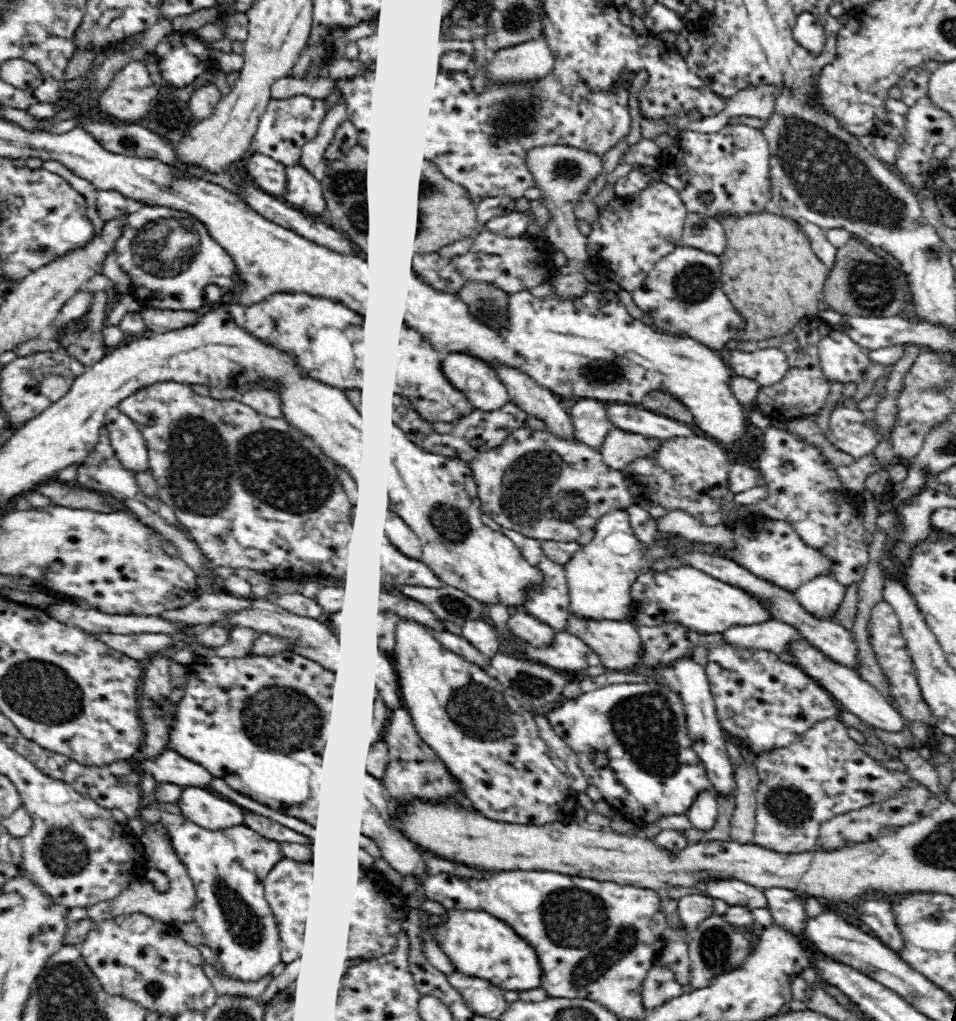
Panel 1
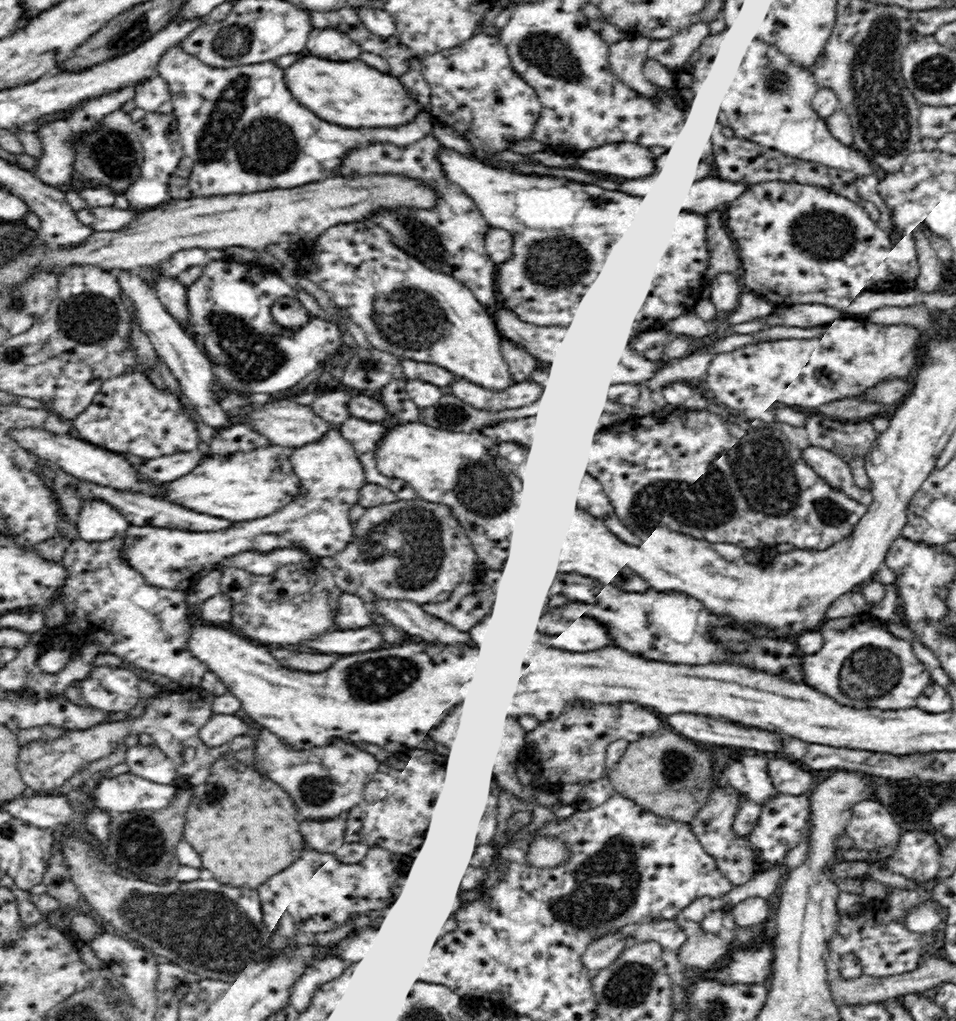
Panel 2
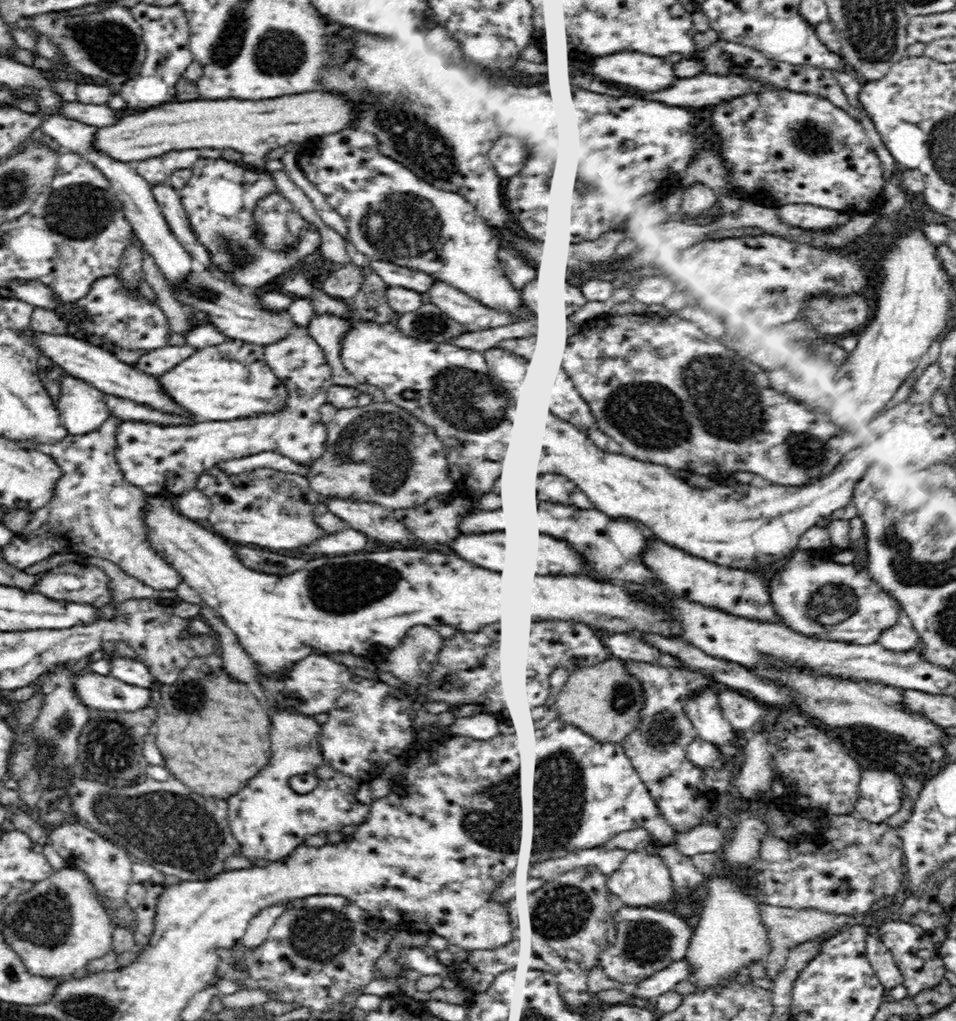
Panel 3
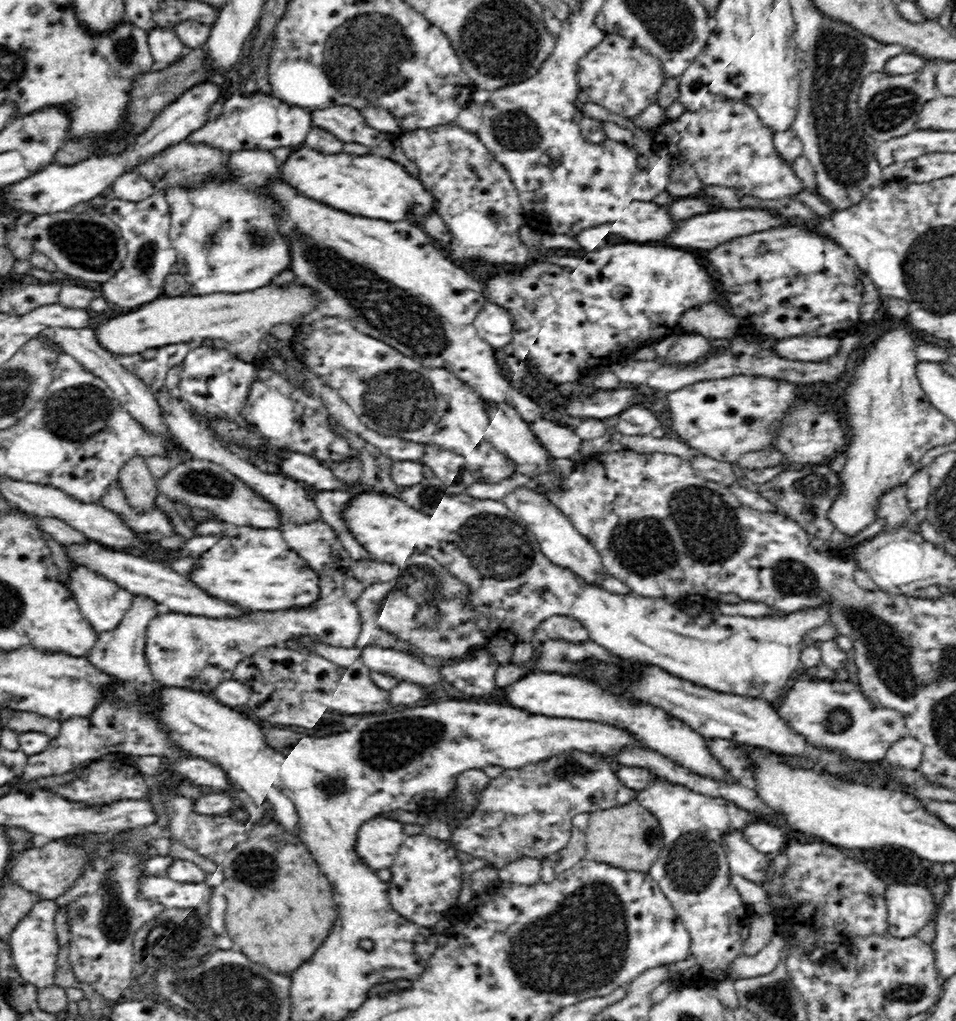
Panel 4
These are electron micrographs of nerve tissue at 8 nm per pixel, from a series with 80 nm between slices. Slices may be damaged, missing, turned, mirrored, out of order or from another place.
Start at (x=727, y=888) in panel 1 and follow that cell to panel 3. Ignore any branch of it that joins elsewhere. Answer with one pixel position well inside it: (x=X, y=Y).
(x=93, y=115)

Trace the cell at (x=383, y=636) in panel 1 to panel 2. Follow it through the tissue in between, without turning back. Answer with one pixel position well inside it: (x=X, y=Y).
(x=521, y=364)

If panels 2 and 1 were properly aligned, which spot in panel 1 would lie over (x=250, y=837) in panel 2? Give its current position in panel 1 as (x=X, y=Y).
(x=767, y=254)

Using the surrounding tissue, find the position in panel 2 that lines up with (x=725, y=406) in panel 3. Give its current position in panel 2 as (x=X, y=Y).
(x=760, y=479)

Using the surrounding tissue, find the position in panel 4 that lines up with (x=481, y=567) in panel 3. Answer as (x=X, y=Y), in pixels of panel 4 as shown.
(x=523, y=712)

